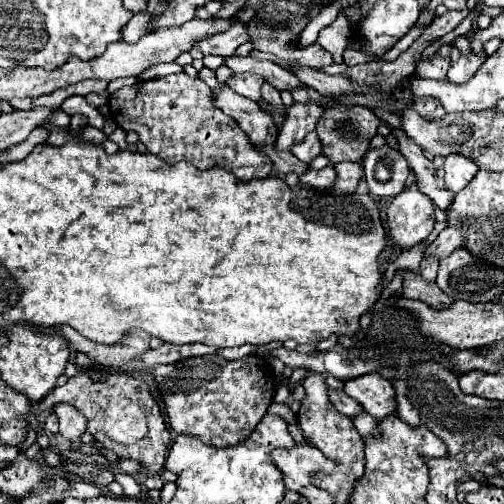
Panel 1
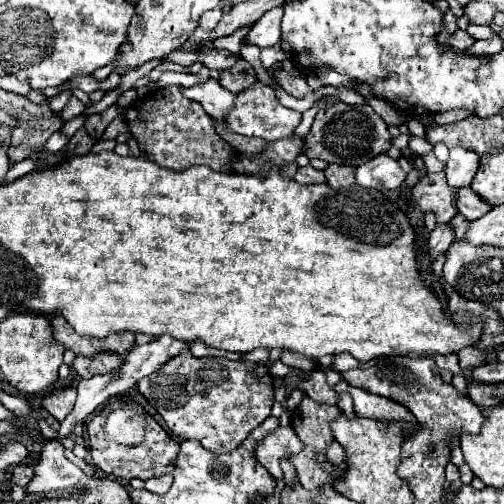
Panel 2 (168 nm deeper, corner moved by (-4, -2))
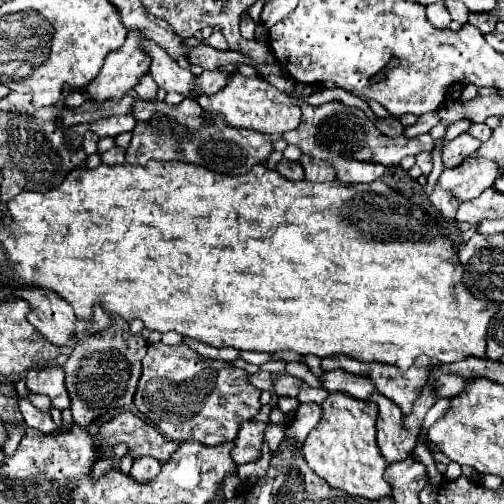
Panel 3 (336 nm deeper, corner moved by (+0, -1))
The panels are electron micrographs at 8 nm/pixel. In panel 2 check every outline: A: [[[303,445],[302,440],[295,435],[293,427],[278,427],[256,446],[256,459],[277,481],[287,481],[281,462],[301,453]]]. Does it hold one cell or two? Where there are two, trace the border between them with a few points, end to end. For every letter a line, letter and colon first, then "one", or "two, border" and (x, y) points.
A: one

